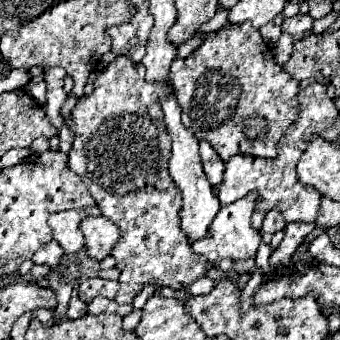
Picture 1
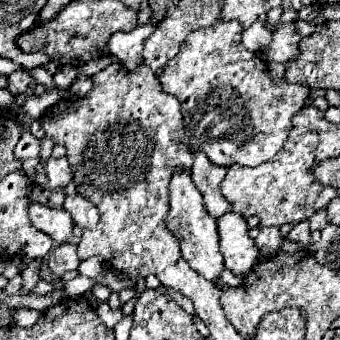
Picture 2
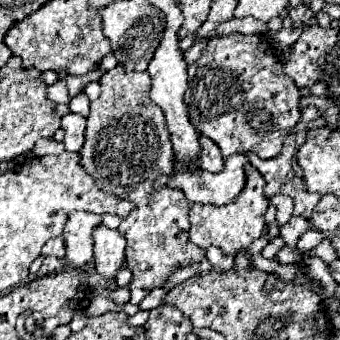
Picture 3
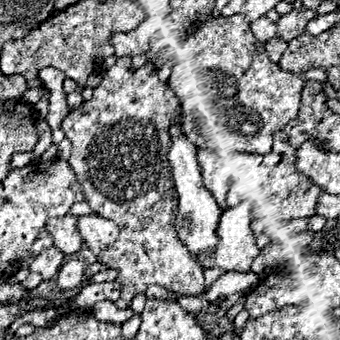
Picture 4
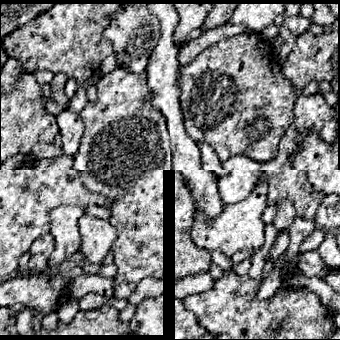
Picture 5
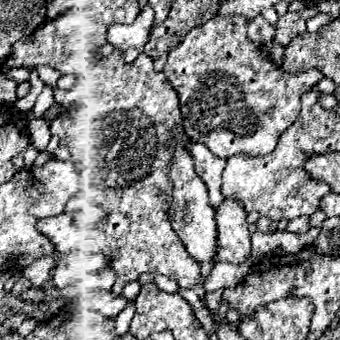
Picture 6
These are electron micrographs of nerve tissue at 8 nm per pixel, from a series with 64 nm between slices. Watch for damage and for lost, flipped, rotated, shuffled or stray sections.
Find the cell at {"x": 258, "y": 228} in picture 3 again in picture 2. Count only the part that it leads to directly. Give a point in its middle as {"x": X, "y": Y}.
{"x": 240, "y": 252}

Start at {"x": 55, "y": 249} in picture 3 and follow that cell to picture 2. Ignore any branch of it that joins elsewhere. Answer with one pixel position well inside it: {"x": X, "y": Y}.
{"x": 31, "y": 274}

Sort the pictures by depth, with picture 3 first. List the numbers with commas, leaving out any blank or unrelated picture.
3, 5, 1, 4, 6, 2

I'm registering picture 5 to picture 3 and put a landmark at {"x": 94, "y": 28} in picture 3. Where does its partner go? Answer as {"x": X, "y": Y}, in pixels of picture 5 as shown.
{"x": 95, "y": 31}

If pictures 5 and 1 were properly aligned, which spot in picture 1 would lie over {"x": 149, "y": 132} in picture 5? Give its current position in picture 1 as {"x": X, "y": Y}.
{"x": 148, "y": 129}

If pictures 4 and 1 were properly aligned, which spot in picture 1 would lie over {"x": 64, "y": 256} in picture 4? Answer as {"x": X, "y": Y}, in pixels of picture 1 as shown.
{"x": 62, "y": 251}

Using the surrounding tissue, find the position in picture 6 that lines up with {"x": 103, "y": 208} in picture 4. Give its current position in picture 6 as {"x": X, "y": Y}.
{"x": 97, "y": 197}

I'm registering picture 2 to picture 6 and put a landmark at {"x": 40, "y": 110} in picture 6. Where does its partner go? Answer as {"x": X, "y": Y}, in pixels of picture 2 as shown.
{"x": 39, "y": 104}

